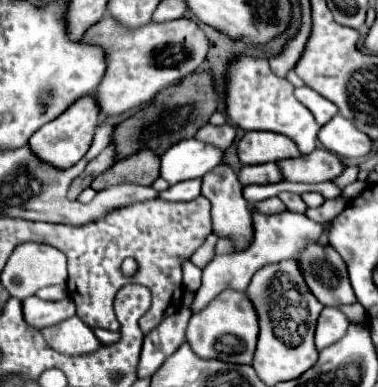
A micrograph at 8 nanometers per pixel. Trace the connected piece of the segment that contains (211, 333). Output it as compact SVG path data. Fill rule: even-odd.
M223 291L201 313L191 315L187 327L187 343L201 359L221 359L227 363L251 363L257 343L257 313L243 291Z

